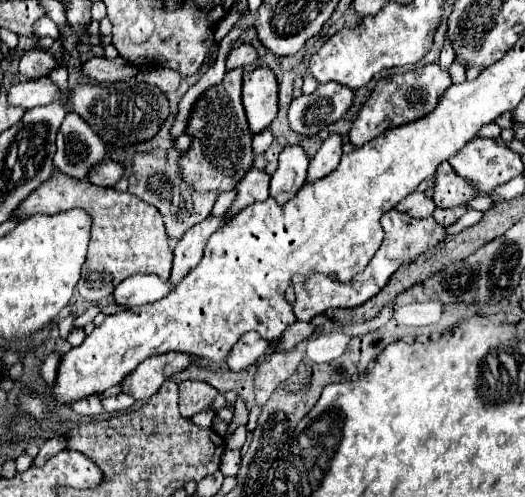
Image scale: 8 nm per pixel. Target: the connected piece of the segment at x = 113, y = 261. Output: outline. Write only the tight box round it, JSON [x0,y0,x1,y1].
[16,172,174,300]

